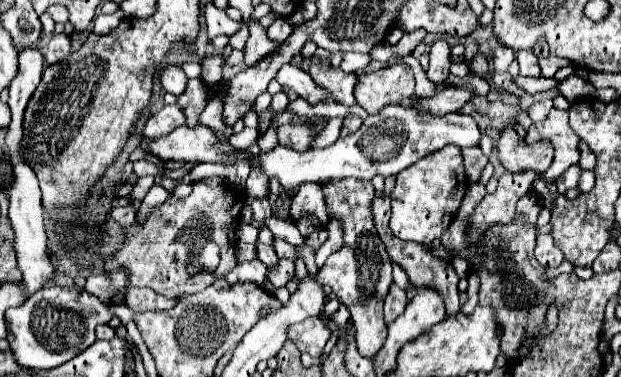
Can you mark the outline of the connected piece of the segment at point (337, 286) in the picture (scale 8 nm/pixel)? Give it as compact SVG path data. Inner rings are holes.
M339 178L327 180L321 184L325 194L327 216L339 220L343 228L343 246L335 252L335 258L329 258L325 266L315 276L317 282L331 286L337 298L349 308L351 322L355 328L357 350L361 356L375 356L387 338L387 324L383 322L383 300L391 286L391 258L383 240L377 234L373 224L371 204L375 198L375 188L369 180Z

